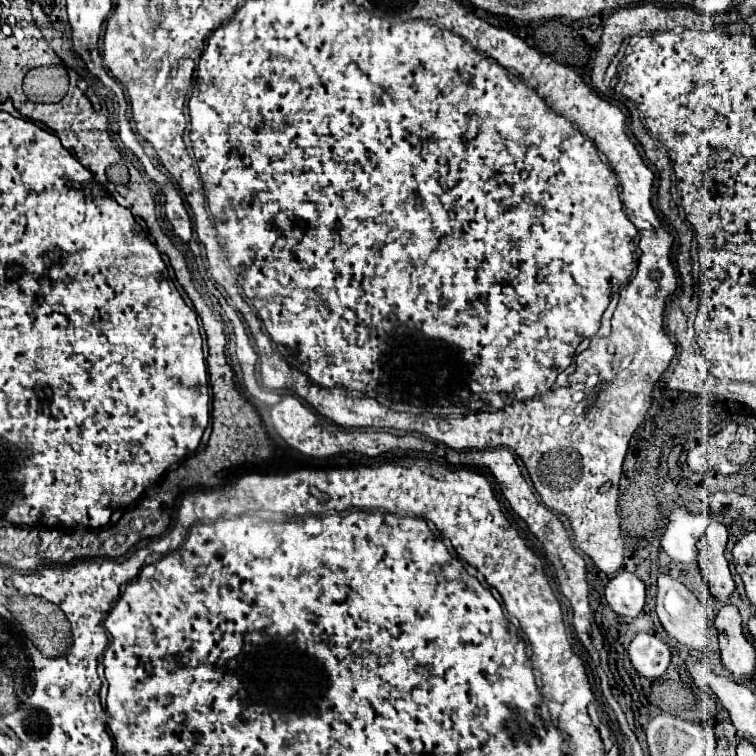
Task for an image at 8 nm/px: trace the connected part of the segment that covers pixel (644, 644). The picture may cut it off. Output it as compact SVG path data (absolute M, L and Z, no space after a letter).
M639 633L629 645L629 659L639 675L655 681L669 667L669 647L651 633Z

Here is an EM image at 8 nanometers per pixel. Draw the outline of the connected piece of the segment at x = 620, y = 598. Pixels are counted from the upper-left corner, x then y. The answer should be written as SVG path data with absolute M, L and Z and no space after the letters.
M617 573L605 587L605 599L617 615L637 617L645 605L645 583L631 573Z

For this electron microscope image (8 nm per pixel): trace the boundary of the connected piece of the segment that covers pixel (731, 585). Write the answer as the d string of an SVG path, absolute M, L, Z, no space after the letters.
M713 521L705 531L705 535L697 541L701 573L707 579L713 597L719 601L727 601L729 595L735 591L735 581L731 579L729 565L723 555L725 543L727 543L727 529L717 521Z

